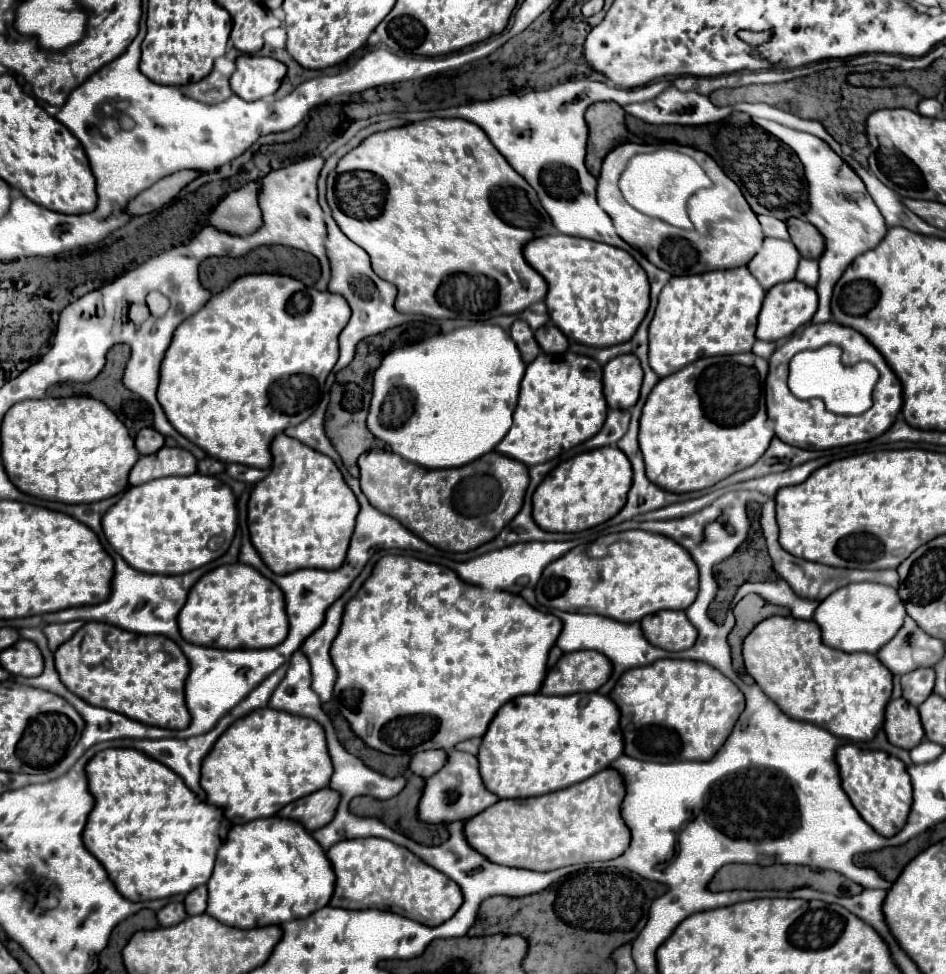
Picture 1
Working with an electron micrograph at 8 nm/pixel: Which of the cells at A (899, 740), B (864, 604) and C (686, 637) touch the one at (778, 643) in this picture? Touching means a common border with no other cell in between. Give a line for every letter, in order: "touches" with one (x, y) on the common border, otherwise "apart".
A: touches (883, 713)
B: touches (839, 649)
C: apart

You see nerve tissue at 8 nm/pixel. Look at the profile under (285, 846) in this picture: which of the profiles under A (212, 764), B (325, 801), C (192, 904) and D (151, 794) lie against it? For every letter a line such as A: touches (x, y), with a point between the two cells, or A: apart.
A: touches (253, 819)
B: touches (294, 822)
C: touches (207, 898)
D: touches (216, 855)

